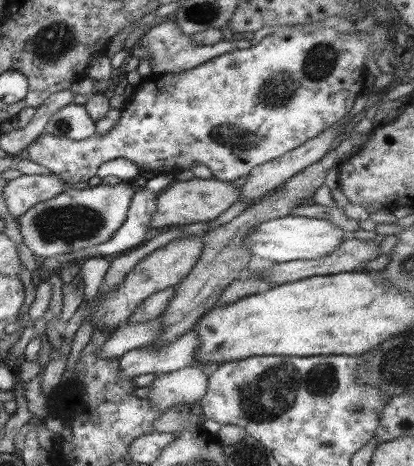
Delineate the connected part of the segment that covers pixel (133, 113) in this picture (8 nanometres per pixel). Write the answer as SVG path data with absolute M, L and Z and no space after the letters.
M375 22L373 29L369 30L360 29L355 24L355 32L347 35L337 32L335 29L326 29L325 27L320 27L313 33L307 34L303 32L304 28L306 27L301 25L281 26L276 33L265 37L250 49L236 49L236 51L225 53L199 67L195 67L193 70L179 74L143 77L140 84L134 88L130 99L125 102L125 106L122 108L121 120L117 122L113 130L107 132L107 134L95 133L95 135L89 137L87 140L79 142L43 133L38 141L33 141L33 144L28 145L29 160L46 167L50 173L54 173L68 185L72 186L84 186L91 177L97 175L99 166L102 163L119 158L129 159L129 161L138 165L140 170L157 171L159 174L169 174L172 171L190 169L193 162L199 162L205 164L211 170L213 178L226 182L234 182L239 177L248 175L254 167L285 155L288 151L303 145L303 143L313 139L313 137L319 136L325 129L331 128L340 120L344 120L349 111L351 111L357 96L367 88L366 77L369 74L365 66L367 57L369 57L369 61L371 59L373 61L379 59L381 52L388 45L387 42L393 38L388 27L384 27L380 22Z

